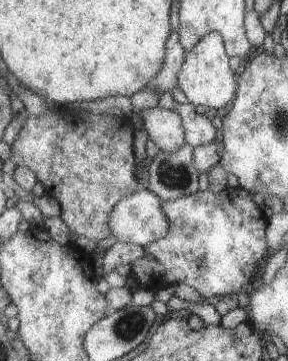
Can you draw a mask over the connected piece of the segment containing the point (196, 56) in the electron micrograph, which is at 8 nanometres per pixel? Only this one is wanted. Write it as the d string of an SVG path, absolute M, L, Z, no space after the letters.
M210 32L192 52L187 52L186 62L178 79L188 103L203 111L226 108L227 104L233 104L239 91L238 77L234 73L222 34Z

